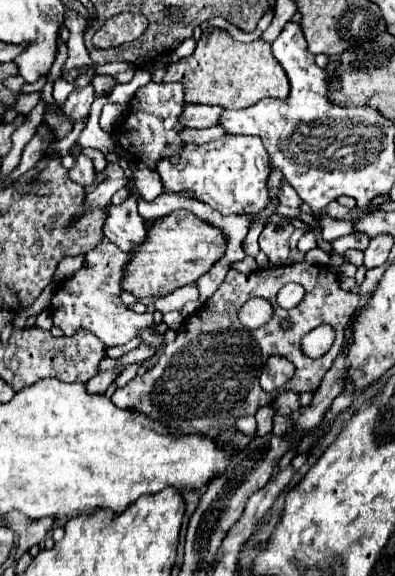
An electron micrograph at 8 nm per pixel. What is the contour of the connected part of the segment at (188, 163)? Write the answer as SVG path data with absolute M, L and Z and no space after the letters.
M222 136L220 140L212 140L208 144L184 144L180 152L178 164L172 164L170 158L162 158L156 162L156 172L162 178L162 192L174 194L174 192L192 192L196 200L212 206L222 216L230 214L256 214L268 204L268 172L270 172L270 158L268 152L264 152L264 146L254 136Z

